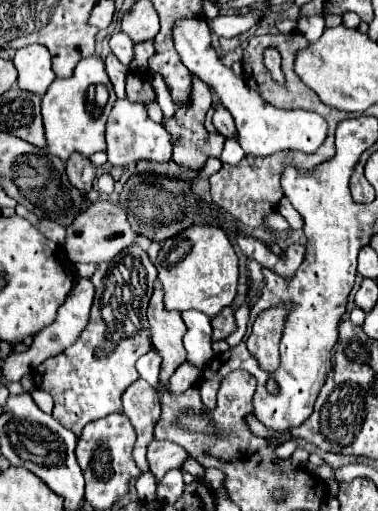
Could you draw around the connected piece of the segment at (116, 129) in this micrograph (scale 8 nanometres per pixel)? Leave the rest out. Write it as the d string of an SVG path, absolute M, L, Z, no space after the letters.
M128 99L116 101L114 109L110 111L108 123L106 123L106 143L108 143L108 161L116 167L128 167L136 161L154 161L154 163L166 163L172 155L172 143L170 133L162 127L150 121L146 107L142 103L130 103Z

